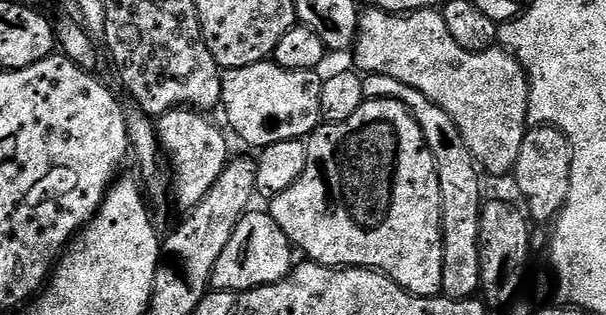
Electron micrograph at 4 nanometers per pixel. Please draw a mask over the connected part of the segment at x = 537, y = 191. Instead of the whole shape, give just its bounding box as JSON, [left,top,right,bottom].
[513,125,571,224]

